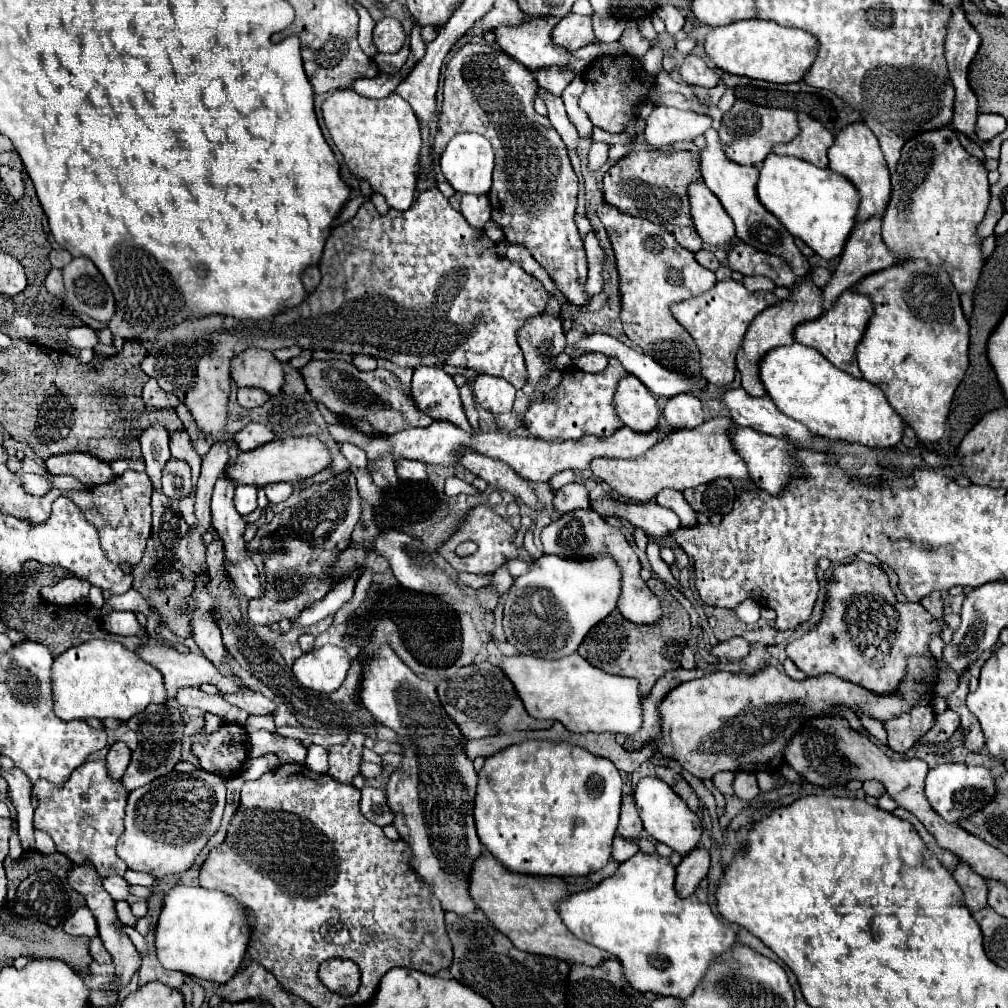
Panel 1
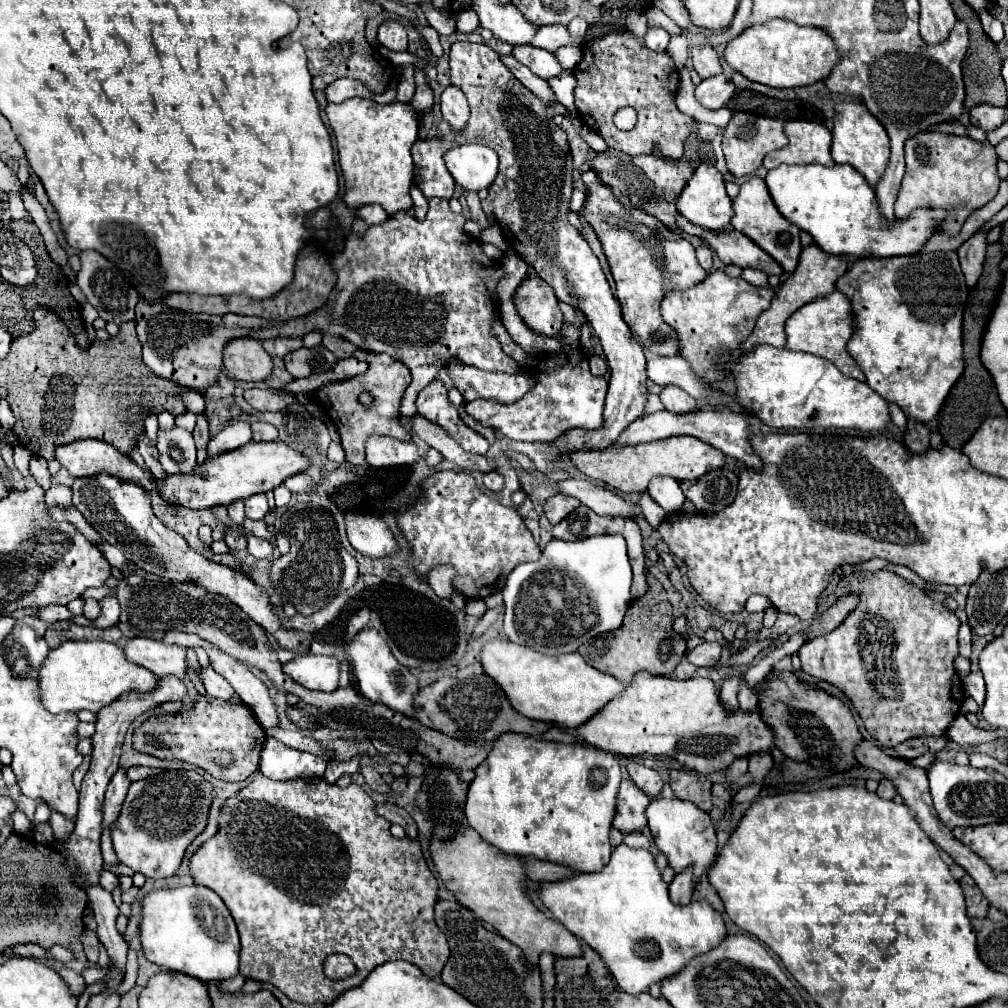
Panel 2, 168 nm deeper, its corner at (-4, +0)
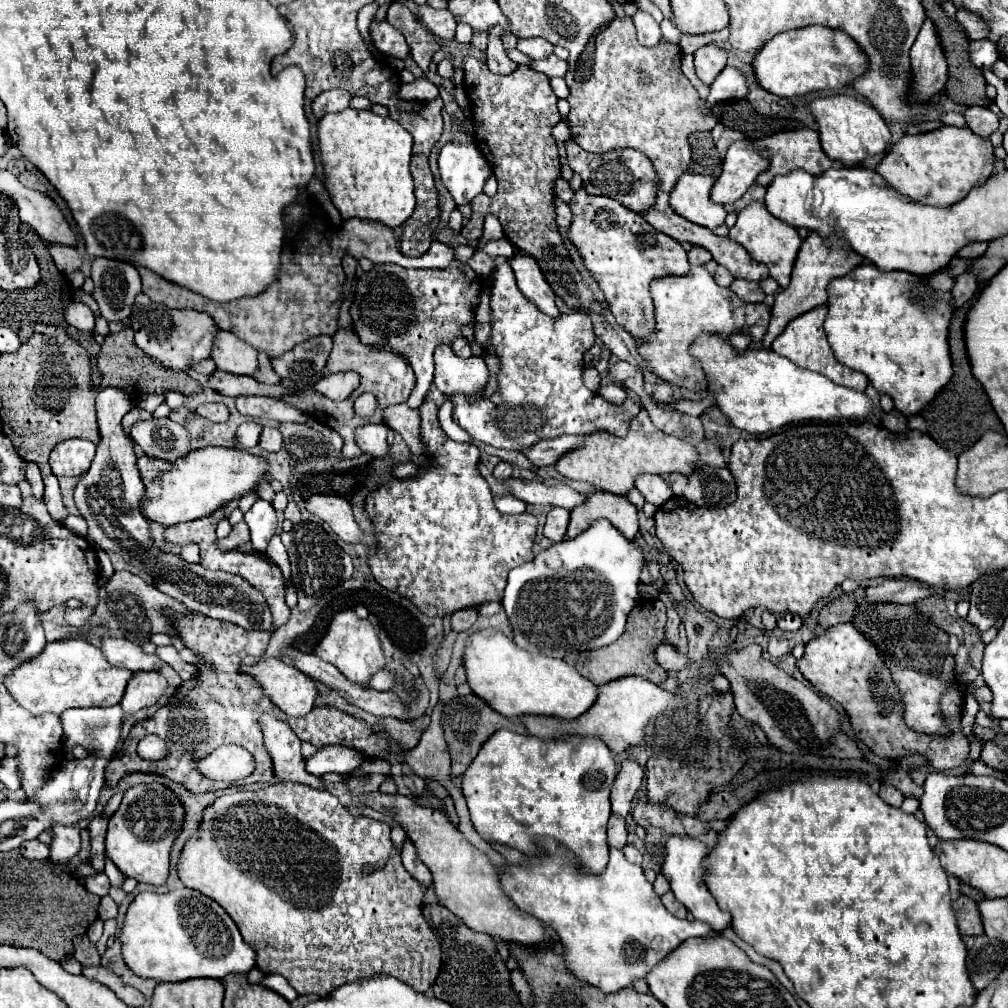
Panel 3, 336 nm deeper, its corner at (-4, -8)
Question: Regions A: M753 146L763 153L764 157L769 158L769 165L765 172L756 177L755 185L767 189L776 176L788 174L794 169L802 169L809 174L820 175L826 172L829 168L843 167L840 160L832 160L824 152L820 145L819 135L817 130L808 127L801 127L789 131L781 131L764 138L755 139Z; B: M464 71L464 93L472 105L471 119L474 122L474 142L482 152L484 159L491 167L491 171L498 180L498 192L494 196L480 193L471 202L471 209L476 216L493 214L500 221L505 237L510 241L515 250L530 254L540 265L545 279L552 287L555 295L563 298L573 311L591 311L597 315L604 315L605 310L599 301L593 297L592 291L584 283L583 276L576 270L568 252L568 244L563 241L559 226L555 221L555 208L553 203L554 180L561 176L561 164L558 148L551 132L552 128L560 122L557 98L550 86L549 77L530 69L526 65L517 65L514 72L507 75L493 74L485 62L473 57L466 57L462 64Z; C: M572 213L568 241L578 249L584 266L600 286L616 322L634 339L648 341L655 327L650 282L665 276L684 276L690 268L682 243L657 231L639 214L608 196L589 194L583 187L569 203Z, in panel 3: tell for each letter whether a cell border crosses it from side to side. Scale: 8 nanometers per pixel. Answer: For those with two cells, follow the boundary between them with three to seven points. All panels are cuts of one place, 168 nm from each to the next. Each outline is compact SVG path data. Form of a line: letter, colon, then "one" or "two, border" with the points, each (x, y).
A: one
B: one
C: one

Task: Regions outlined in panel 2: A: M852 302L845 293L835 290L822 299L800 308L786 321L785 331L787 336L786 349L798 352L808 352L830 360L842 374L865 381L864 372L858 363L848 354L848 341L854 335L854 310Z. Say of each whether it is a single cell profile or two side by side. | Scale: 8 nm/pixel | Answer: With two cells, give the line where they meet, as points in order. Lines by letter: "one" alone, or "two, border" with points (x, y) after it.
A: one

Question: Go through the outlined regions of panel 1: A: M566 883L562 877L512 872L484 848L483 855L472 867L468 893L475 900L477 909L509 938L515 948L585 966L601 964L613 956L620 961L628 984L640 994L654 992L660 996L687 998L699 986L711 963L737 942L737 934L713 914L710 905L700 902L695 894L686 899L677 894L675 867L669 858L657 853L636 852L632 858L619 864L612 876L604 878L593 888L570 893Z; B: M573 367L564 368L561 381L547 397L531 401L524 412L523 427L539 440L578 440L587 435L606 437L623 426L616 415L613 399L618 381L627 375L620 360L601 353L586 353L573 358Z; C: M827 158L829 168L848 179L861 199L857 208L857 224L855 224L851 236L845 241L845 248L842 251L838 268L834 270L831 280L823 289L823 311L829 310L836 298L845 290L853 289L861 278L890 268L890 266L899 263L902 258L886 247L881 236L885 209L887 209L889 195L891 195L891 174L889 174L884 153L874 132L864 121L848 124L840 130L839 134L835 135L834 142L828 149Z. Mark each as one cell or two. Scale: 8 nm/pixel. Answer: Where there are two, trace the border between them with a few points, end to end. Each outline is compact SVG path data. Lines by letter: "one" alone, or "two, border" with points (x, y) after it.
A: two, border (569, 892), (554, 905), (554, 909), (561, 921), (580, 939), (604, 949), (612, 955)
B: two, border (609, 357), (607, 365), (601, 371), (586, 372), (573, 366)
C: two, border (884, 213), (880, 212), (857, 223)

